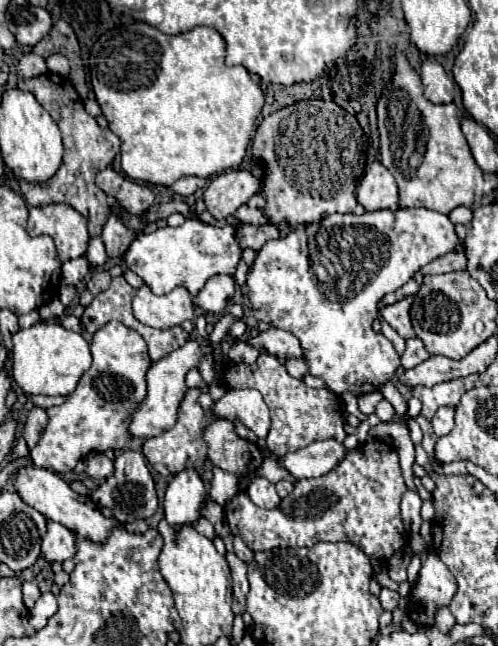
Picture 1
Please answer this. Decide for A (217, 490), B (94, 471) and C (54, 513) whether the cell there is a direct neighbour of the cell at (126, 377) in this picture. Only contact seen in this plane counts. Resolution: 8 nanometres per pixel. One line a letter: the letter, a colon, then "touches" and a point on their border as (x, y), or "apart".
A: apart
B: touches (93, 452)
C: touches (47, 469)

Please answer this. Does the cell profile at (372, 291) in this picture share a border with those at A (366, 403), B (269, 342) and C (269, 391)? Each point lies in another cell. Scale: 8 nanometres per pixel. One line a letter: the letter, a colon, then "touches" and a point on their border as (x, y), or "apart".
A: touches (368, 391)
B: touches (293, 335)
C: touches (332, 391)

